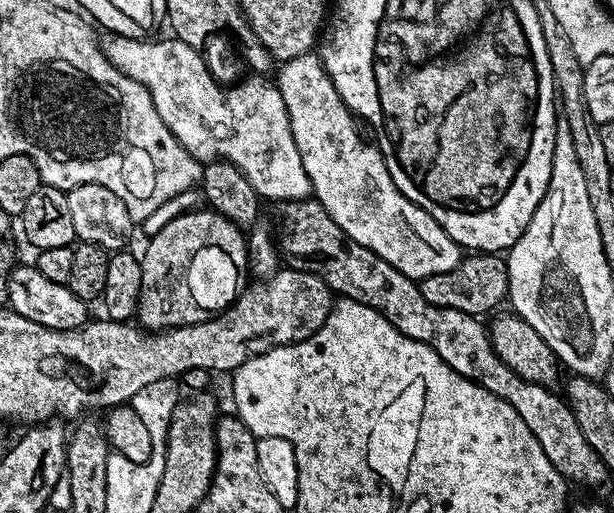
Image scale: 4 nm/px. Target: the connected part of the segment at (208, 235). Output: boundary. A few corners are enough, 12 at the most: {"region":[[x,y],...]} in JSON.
{"region":[[209,207],[140,253],[143,330],[211,321],[248,278],[248,237]]}

